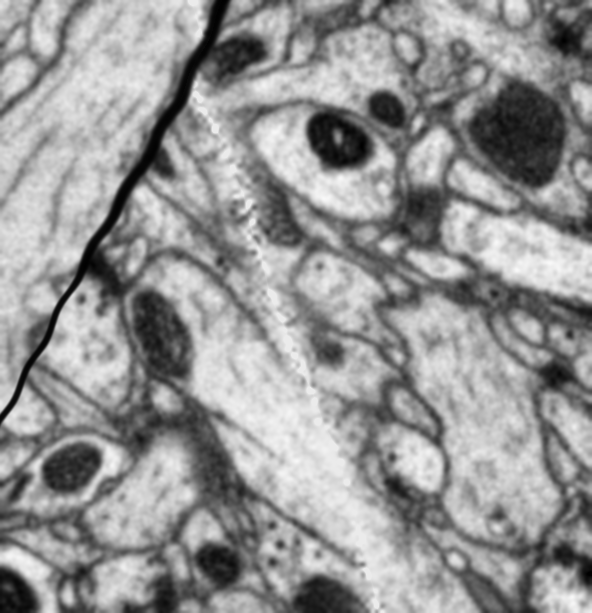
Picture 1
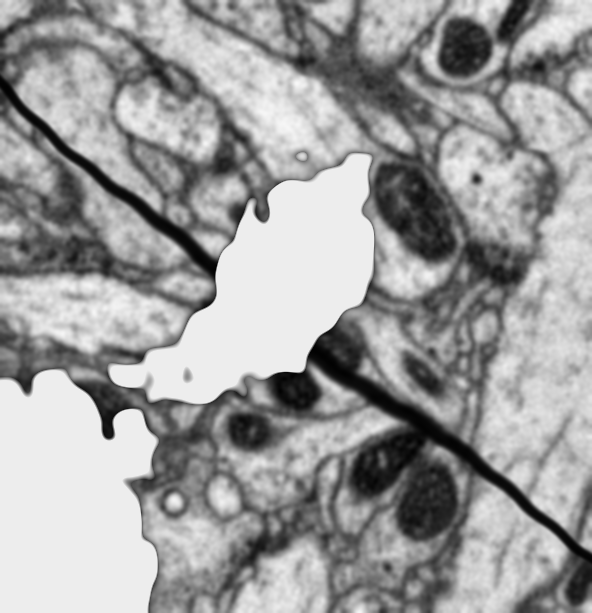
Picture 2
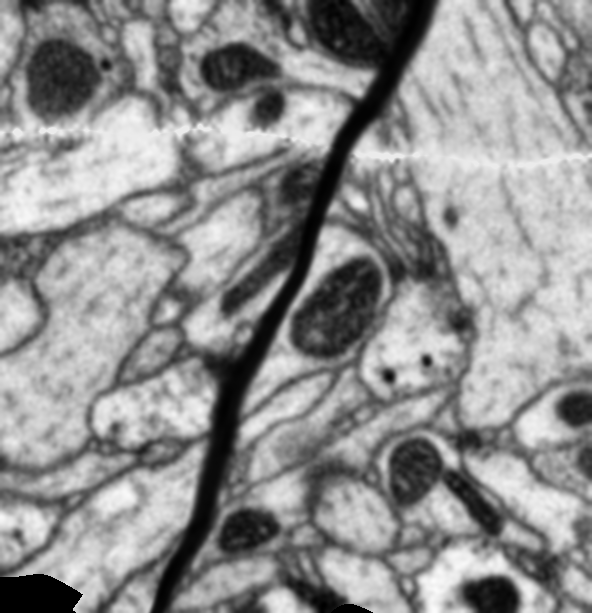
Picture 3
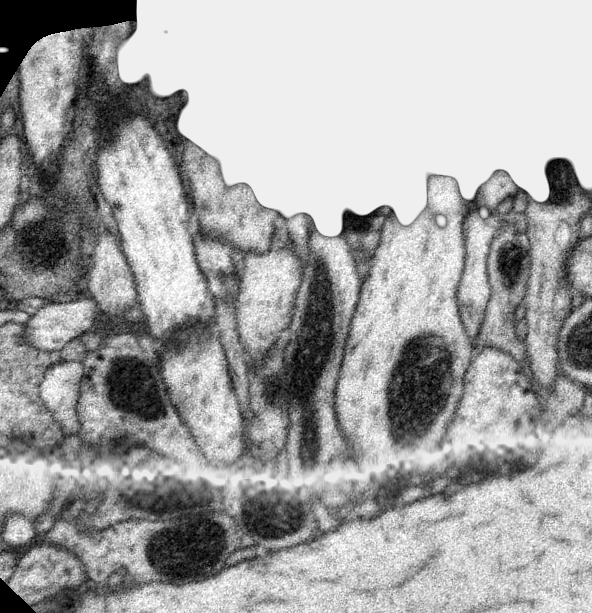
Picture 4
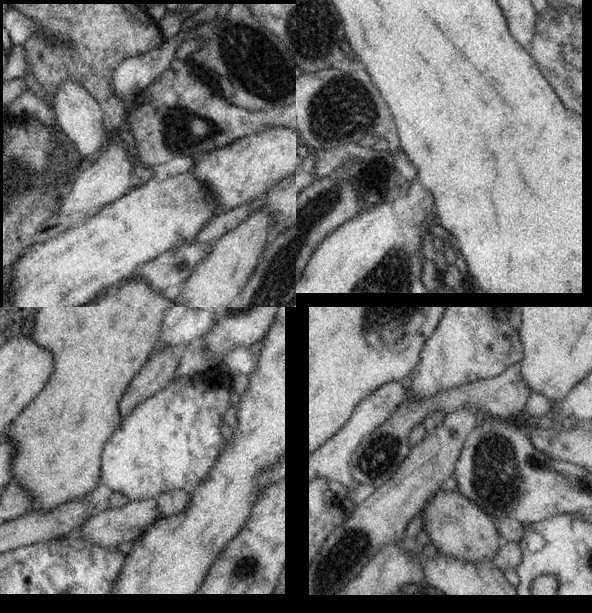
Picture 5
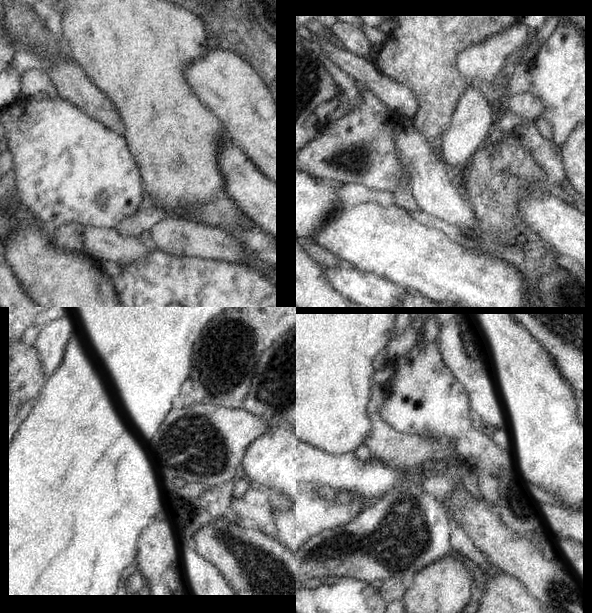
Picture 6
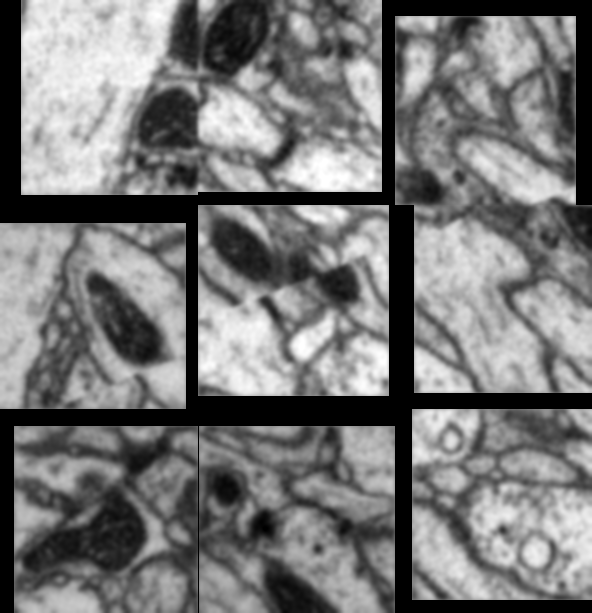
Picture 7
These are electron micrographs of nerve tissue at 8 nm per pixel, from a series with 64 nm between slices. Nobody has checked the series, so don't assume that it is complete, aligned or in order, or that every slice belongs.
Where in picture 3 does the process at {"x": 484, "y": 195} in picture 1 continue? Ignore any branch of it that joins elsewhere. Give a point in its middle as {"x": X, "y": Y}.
{"x": 133, "y": 115}

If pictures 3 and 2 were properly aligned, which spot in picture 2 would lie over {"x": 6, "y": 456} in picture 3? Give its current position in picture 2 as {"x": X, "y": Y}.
{"x": 37, "y": 68}

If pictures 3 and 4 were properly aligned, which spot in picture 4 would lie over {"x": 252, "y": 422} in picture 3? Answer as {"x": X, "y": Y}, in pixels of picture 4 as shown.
{"x": 474, "y": 251}

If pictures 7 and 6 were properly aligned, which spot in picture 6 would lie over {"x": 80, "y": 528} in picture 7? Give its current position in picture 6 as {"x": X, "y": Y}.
{"x": 362, "y": 530}

